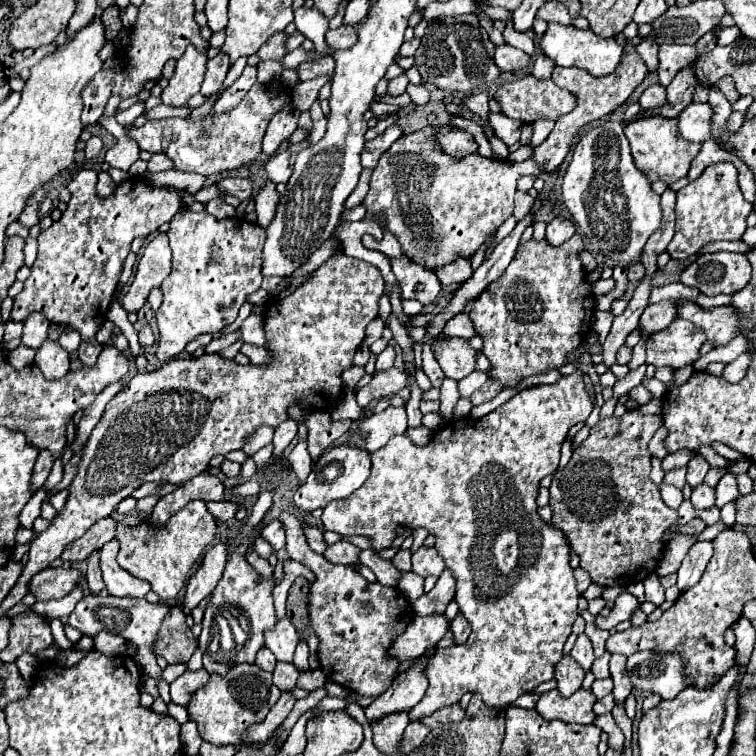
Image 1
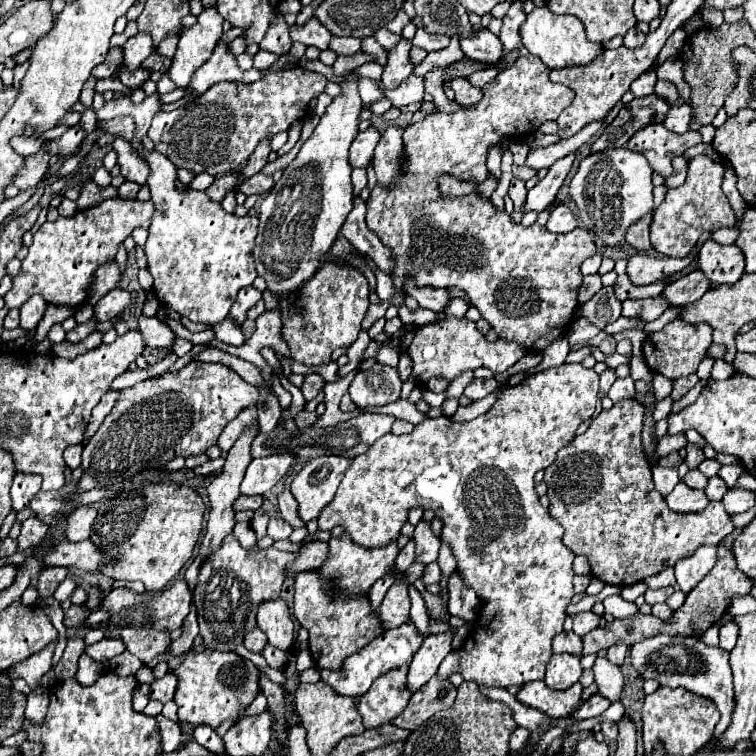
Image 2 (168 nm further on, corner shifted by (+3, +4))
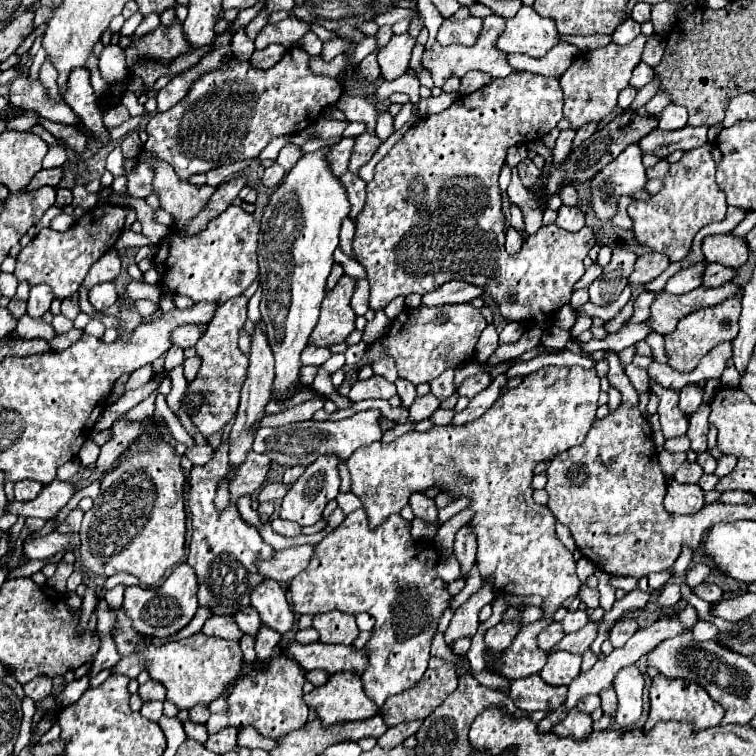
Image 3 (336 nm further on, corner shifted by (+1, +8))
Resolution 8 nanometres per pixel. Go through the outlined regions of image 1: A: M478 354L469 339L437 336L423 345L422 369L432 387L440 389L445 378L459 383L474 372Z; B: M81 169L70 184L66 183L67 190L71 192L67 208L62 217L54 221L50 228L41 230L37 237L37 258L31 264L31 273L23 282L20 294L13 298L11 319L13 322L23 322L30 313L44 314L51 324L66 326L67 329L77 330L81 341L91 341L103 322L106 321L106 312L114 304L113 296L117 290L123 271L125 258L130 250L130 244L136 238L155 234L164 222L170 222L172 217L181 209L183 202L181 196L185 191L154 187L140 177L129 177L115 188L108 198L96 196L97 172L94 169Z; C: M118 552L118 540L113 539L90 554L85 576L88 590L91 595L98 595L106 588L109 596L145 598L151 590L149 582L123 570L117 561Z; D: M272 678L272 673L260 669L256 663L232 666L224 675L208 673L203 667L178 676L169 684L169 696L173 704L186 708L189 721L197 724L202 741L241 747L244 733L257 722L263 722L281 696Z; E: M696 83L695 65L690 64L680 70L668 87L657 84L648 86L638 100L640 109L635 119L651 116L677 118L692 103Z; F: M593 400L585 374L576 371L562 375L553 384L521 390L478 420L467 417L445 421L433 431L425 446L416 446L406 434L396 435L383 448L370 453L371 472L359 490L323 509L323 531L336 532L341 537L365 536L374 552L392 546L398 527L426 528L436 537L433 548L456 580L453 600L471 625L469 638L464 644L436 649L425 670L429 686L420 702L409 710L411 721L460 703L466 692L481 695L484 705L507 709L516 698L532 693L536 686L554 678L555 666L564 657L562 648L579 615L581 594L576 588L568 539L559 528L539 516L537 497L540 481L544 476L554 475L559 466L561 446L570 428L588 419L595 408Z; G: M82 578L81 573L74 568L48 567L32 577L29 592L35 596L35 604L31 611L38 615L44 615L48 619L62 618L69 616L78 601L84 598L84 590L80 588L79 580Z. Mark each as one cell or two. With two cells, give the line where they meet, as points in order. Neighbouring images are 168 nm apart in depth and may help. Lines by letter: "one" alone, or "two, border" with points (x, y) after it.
A: two, border (445, 339), (439, 339), (431, 347), (433, 356), (445, 377)
B: one
C: two, border (99, 551), (98, 567), (105, 587)
D: two, border (209, 673), (208, 680), (191, 696), (185, 706)
E: two, border (666, 88), (665, 104), (651, 108), (648, 111), (640, 108)
F: one
G: two, border (77, 585), (62, 597), (37, 601)

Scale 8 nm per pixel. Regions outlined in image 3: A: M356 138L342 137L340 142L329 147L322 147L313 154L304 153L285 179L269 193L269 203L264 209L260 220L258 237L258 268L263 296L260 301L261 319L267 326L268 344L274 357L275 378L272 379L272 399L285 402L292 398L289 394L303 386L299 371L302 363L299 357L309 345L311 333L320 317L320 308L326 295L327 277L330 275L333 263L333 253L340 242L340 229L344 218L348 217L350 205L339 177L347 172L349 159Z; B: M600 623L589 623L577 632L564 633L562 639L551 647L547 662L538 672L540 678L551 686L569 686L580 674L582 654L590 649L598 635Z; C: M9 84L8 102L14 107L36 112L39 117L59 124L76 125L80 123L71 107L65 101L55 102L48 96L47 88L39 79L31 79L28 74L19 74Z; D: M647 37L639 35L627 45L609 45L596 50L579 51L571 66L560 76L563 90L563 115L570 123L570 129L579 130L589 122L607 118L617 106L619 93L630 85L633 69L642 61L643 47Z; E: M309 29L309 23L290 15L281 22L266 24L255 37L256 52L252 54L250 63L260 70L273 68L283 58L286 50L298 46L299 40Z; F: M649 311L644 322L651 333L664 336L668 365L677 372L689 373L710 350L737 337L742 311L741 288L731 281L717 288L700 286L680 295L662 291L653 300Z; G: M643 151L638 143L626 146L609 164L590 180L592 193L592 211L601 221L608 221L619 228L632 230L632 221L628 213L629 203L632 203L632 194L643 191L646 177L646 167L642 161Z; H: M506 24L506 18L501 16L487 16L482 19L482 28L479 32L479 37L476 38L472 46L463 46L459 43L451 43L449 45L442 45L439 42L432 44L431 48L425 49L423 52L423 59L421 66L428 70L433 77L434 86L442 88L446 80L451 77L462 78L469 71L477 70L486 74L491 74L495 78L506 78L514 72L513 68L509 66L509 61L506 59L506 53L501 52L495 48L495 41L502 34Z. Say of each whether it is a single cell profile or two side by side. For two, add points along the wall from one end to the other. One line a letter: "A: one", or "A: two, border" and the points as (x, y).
A: two, border (328, 147), (325, 159), (330, 171), (338, 177)
B: two, border (550, 653), (566, 650), (581, 655)
C: one
D: one
E: two, border (287, 49), (282, 45), (273, 43), (256, 50)
F: two, border (740, 293), (687, 313), (675, 325), (675, 329), (664, 337)
G: two, border (630, 197), (622, 195), (617, 200), (617, 205), (610, 221)
H: one

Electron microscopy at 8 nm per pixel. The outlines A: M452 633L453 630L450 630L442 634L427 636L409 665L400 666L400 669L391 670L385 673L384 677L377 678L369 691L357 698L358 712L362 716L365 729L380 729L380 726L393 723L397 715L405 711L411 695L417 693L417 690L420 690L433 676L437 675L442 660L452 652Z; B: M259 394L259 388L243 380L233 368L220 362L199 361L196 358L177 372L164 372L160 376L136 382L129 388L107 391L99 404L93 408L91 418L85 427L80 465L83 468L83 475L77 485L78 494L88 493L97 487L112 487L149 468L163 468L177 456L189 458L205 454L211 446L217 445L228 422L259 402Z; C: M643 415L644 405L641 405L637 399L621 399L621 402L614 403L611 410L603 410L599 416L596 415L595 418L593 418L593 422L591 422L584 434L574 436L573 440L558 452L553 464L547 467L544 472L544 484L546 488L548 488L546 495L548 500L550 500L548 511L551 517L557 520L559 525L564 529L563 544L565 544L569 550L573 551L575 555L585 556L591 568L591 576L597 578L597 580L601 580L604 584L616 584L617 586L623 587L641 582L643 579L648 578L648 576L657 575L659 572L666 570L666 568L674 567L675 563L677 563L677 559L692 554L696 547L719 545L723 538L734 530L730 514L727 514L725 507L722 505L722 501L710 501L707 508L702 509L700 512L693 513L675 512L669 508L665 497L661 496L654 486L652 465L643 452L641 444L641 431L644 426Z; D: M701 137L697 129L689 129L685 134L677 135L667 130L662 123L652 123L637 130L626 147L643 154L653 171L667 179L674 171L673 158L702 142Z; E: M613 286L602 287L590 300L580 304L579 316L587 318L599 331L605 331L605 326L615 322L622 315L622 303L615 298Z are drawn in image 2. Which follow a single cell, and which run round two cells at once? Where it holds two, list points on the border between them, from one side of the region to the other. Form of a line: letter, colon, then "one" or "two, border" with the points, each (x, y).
A: two, border (408, 665), (405, 671), (403, 687), (411, 694)
B: two, border (118, 391), (110, 411), (84, 444)
C: one
D: one
E: one

